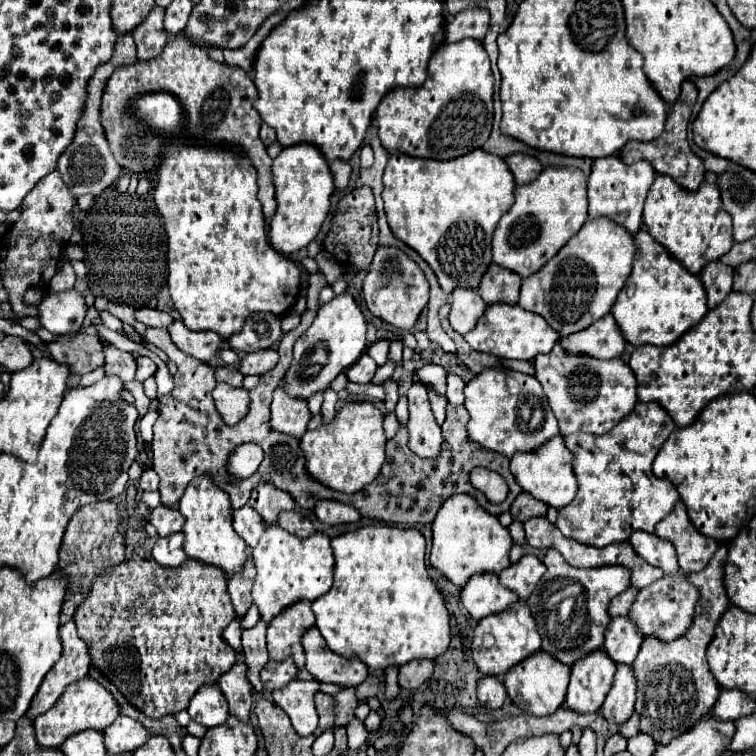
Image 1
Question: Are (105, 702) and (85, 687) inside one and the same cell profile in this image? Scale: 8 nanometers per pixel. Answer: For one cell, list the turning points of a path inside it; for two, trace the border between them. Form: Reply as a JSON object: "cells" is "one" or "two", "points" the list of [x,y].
{"cells":"one","points":[[95,697]]}

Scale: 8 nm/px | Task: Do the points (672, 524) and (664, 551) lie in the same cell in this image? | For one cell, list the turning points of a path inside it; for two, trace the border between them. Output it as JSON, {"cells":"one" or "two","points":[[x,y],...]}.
{"cells":"two","points":[[655,533],[658,536],[660,536],[660,538],[670,540],[670,542],[674,544],[674,546],[676,547],[678,562],[681,571]]}

